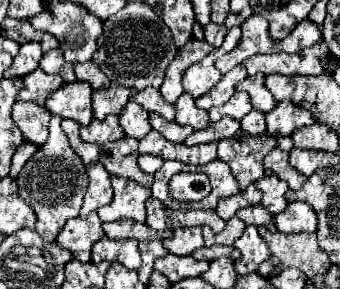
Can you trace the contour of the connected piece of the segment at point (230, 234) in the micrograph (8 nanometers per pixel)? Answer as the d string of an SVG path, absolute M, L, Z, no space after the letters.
M231 217L227 221L227 227L221 231L221 233L213 233L211 227L203 225L203 239L205 239L205 245L211 247L211 245L233 245L235 239L241 237L245 225L239 217Z

